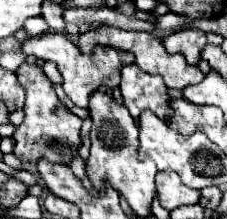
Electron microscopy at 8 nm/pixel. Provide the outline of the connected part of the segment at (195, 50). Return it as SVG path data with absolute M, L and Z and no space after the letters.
M185 29L169 35L163 39L163 45L169 53L183 53L191 65L199 65L201 61L201 51L207 45L207 37L203 31L197 29Z

